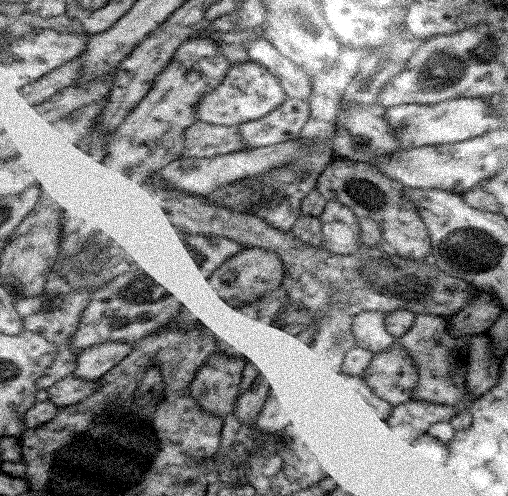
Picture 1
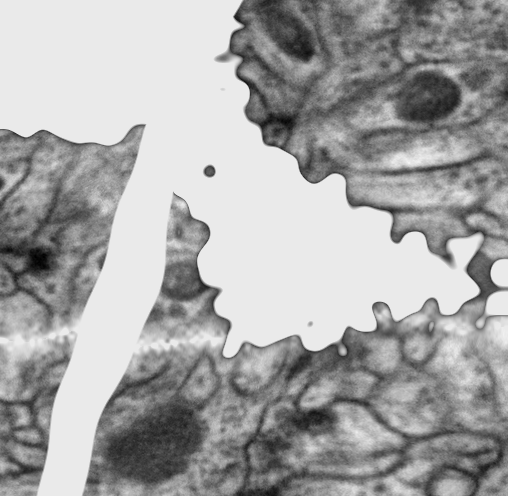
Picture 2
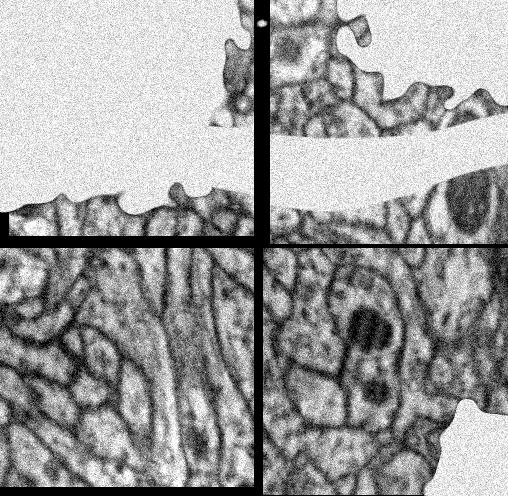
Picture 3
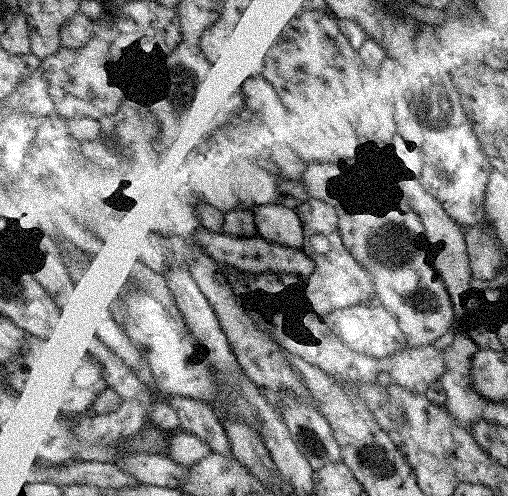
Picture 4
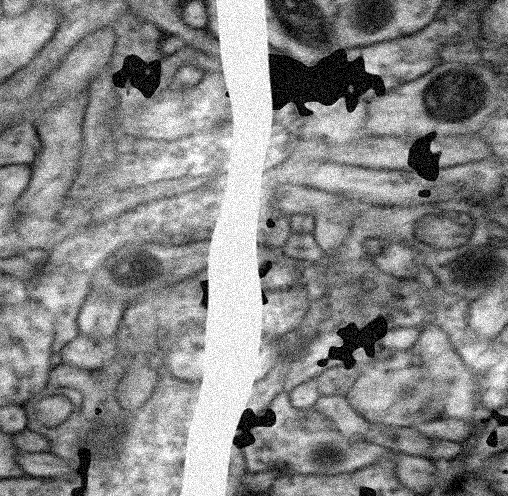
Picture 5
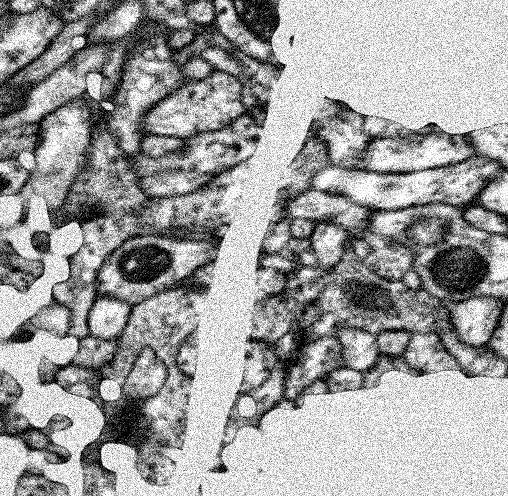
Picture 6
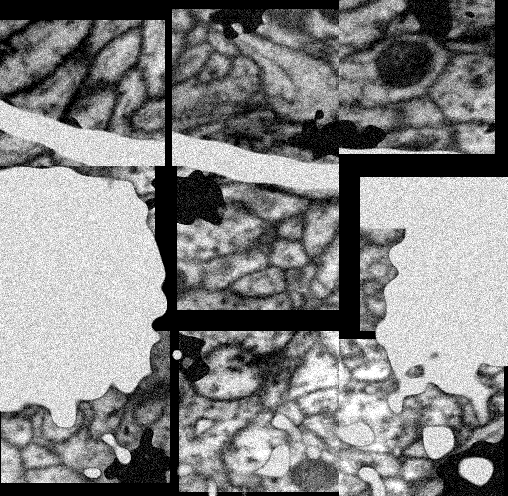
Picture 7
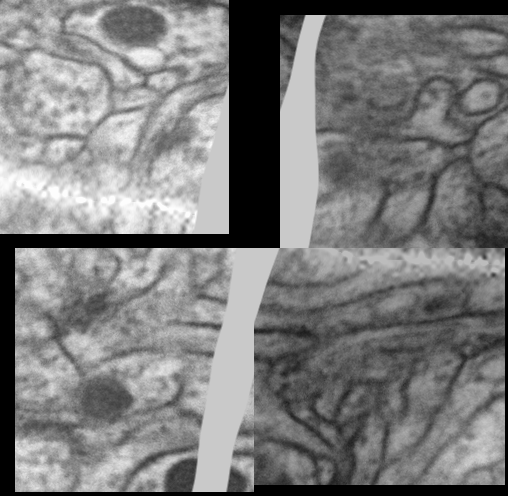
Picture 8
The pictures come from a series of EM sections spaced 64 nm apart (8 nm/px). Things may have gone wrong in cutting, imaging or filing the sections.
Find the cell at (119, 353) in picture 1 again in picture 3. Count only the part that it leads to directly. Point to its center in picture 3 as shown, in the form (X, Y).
(319, 398)

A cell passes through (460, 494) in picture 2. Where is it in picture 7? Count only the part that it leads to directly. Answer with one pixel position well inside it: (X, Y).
(391, 494)

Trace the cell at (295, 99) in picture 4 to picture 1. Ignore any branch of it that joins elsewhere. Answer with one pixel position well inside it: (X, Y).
(391, 377)

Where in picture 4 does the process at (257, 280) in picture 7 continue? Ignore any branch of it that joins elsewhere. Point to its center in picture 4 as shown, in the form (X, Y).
(277, 223)

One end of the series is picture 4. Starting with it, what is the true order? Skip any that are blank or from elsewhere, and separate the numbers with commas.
4, 3, 8, 7, 5, 6, 2, 1

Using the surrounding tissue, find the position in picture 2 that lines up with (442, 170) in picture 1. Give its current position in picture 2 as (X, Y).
(439, 193)

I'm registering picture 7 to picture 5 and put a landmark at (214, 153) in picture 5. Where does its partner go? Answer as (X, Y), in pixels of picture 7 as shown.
(242, 136)

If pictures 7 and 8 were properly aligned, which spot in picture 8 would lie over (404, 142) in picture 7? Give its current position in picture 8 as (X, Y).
(98, 315)

